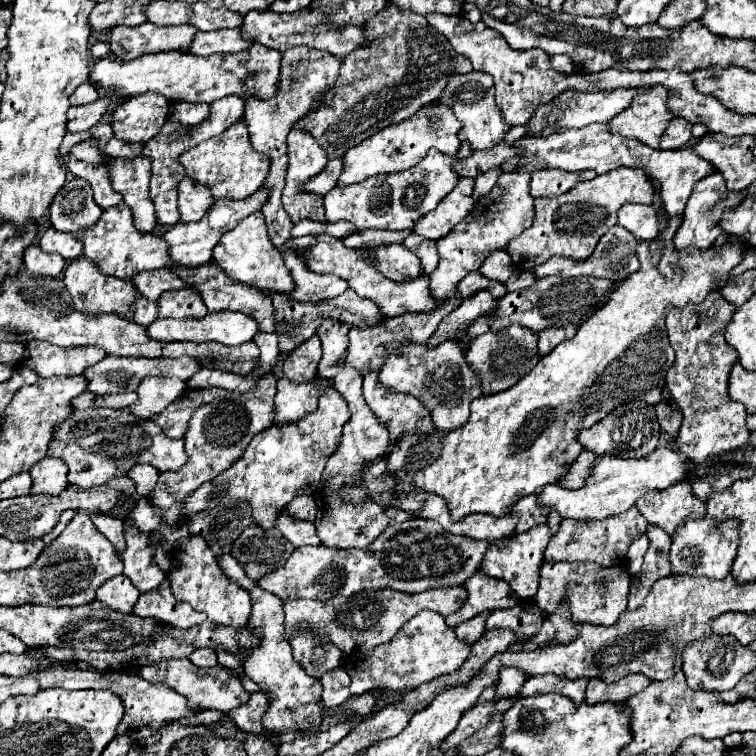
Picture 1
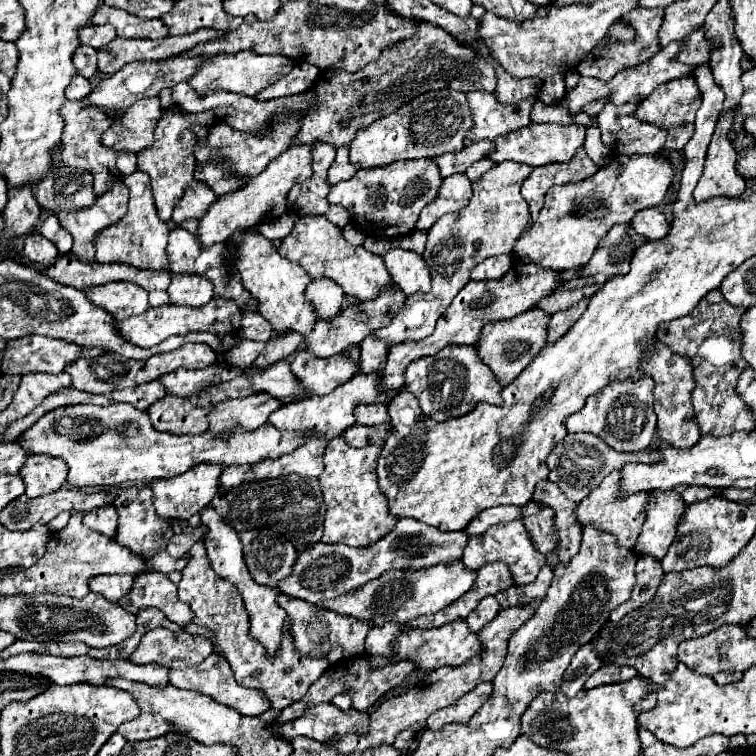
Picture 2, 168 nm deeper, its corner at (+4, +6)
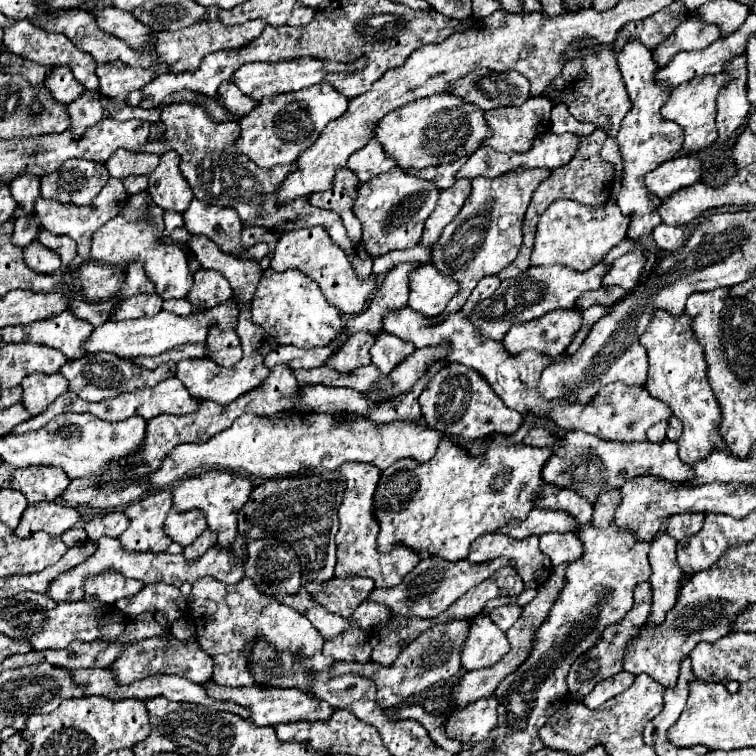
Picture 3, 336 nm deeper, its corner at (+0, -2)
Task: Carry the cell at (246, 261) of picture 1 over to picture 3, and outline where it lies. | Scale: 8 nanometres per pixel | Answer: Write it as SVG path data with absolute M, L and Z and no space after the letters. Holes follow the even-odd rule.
M270 268L264 270L252 298L252 322L262 326L278 344L290 344L306 350L328 346L344 332L338 308L326 302L320 286L312 278L306 278L296 270L286 270L284 274L276 274Z

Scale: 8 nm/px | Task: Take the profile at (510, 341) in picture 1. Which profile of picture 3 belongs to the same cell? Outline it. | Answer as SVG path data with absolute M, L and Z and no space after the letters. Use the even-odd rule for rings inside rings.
M552 310L536 320L516 324L516 328L508 330L504 338L504 348L510 354L518 354L524 350L544 352L552 358L562 354L576 332L582 326L582 312L572 310Z

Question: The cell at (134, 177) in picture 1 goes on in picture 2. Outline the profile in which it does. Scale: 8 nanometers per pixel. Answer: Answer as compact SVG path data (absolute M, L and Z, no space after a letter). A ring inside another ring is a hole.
M136 170L132 174L126 174L122 182L130 190L128 214L124 216L124 220L120 220L120 224L100 232L100 240L96 240L96 260L98 262L124 262L136 268L166 270L164 268L164 248L168 244L170 228L166 228L166 222L162 222L156 214L148 174Z

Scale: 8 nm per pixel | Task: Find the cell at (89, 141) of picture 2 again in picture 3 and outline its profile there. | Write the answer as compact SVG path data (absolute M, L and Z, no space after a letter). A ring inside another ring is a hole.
M82 92L72 104L68 104L70 114L70 132L72 136L80 136L80 132L86 132L86 128L96 126L102 120L102 106L100 106L100 94L98 92Z

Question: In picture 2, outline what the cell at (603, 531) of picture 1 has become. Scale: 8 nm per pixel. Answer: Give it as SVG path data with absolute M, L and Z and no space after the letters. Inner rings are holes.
M616 472L608 474L602 484L592 490L576 508L576 520L582 528L586 526L596 526L600 532L606 532L606 534L612 534L616 536L616 542L622 546L622 548L628 548L632 550L640 532L642 532L642 526L644 526L644 504L646 504L646 498L648 494L646 492L640 492L640 494L632 494L628 496L628 500L620 500L620 496L616 496L616 492L620 492L616 488Z

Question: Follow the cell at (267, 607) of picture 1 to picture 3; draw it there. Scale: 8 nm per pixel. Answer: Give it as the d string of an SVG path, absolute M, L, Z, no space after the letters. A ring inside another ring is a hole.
M208 470L202 472L200 476L180 480L178 486L172 490L172 502L174 502L172 506L176 512L202 510L208 520L208 528L218 532L218 546L228 548L228 544L232 544L238 532L238 512L248 502L250 492L252 492L252 480L248 476L240 476L224 470Z

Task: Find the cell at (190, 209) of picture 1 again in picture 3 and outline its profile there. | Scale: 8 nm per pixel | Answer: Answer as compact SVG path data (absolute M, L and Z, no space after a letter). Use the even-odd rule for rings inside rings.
M192 200L188 210L184 212L186 230L190 234L204 234L210 236L210 240L230 256L236 256L238 260L254 260L260 264L260 260L268 254L266 242L256 242L254 246L244 246L240 240L242 234L242 220L238 212L232 208L220 208L212 204L204 204L200 200Z

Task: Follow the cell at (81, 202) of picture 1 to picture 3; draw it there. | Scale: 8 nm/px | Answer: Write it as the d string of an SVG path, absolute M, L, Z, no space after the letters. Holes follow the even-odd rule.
M66 160L56 172L40 178L42 196L66 204L90 204L104 188L110 174L104 164L88 160Z

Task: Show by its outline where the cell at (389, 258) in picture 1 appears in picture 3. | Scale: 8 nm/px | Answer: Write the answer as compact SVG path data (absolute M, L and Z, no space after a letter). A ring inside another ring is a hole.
M424 264L410 276L410 300L408 306L424 316L438 316L446 310L452 296L456 296L460 284L438 272L436 266Z

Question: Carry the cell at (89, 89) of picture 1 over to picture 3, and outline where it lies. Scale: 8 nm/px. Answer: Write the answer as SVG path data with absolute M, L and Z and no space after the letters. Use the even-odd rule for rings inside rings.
M52 66L46 74L44 84L48 92L52 92L52 96L62 104L70 104L84 92L84 88L80 88L80 82L76 82L72 72L64 66Z

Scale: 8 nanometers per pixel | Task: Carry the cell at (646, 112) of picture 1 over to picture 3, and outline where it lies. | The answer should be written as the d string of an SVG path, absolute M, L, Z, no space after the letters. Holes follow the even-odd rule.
M720 72L714 76L698 76L698 78L692 78L680 86L676 86L674 92L670 94L668 102L662 108L662 116L666 120L674 120L682 126L682 130L686 134L686 138L684 138L684 150L686 152L698 152L698 150L704 150L716 142L716 138L718 138L716 96L728 82L730 82L730 78L726 72Z

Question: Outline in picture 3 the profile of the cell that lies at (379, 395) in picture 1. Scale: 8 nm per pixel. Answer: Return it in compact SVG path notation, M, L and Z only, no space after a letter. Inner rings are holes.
M380 334L376 338L376 344L372 346L372 364L376 364L376 368L380 370L392 370L396 368L404 358L408 358L408 354L412 354L416 350L416 346L412 342L404 342L396 336L390 334Z

